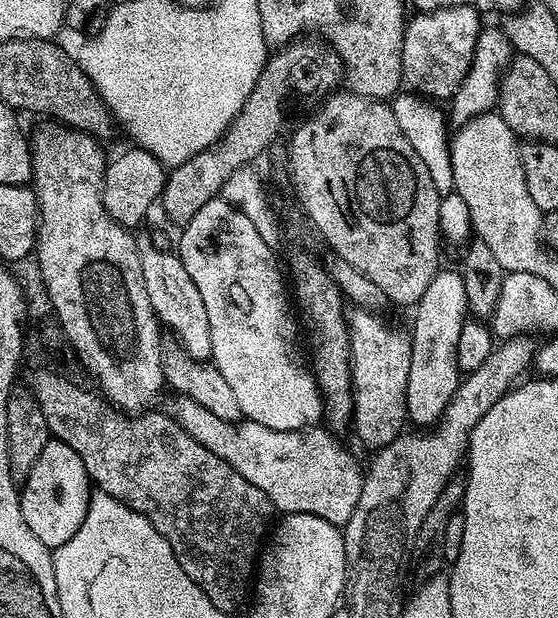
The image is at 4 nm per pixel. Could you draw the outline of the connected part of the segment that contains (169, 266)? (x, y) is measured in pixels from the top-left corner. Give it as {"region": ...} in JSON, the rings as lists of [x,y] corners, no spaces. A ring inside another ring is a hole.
{"region":[[[148,233],[136,237],[138,259],[142,263],[142,283],[146,283],[146,295],[150,299],[150,307],[156,313],[156,320],[165,330],[173,333],[181,349],[194,359],[208,361],[212,356],[210,347],[210,318],[206,316],[206,303],[202,303],[202,295],[198,287],[194,287],[194,279],[180,262],[175,252],[167,253],[152,242]]]}

